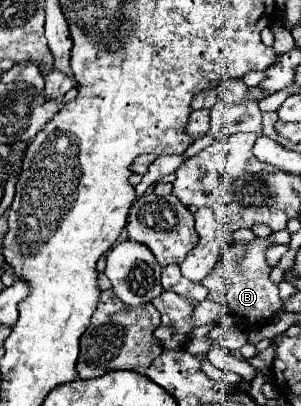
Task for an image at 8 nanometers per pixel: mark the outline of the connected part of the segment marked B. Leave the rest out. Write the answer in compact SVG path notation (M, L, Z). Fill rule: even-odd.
M257 237L253 241L231 241L219 255L217 265L211 273L201 281L203 287L209 289L207 299L223 303L227 313L247 327L267 325L275 319L275 315L283 313L283 299L277 293L277 285L271 281L271 265L267 263L265 251L271 247L271 241L265 237Z

